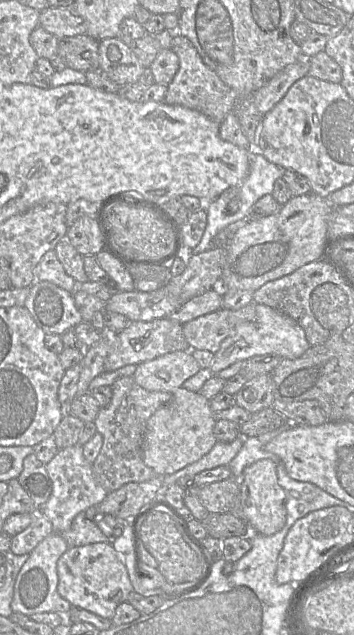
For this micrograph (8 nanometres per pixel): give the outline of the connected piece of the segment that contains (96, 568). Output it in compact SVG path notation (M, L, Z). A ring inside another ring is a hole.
M110 543L69 547L58 559L57 575L58 593L73 608L81 608L108 619L113 617L117 606L127 601L133 591L125 564Z

